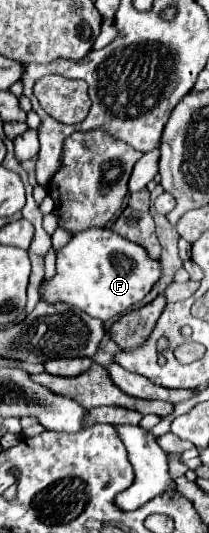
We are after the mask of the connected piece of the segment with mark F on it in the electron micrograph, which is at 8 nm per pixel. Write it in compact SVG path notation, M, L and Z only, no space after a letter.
M90 227L74 233L70 243L58 249L56 275L40 283L40 297L46 303L68 303L94 319L108 321L144 299L158 279L160 263L148 259L148 253L140 245L130 243L110 229Z

